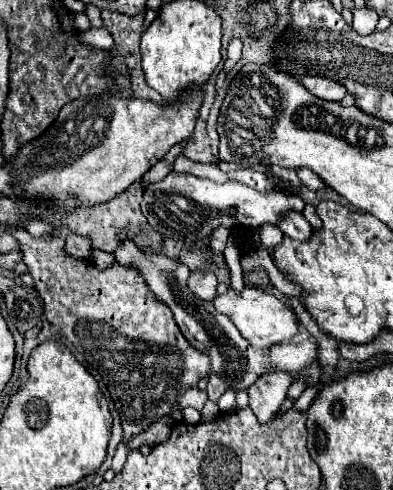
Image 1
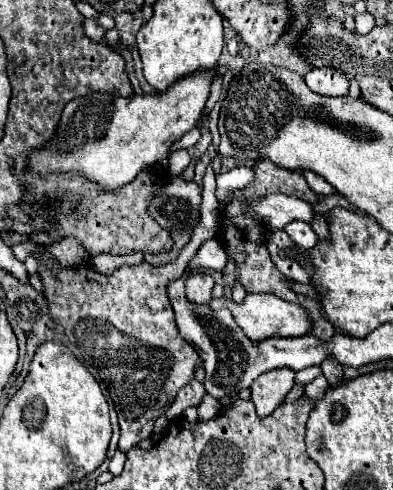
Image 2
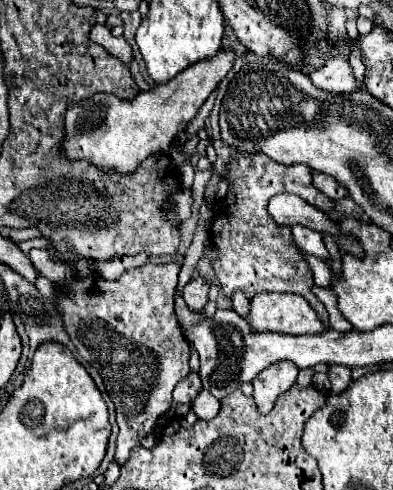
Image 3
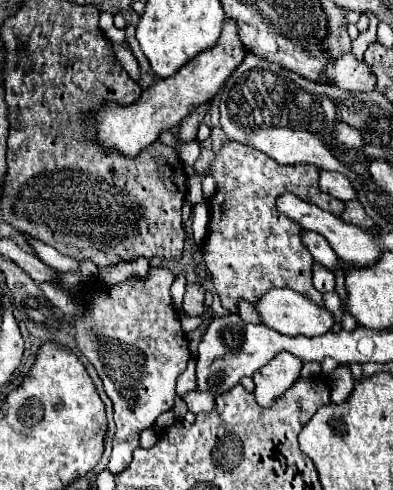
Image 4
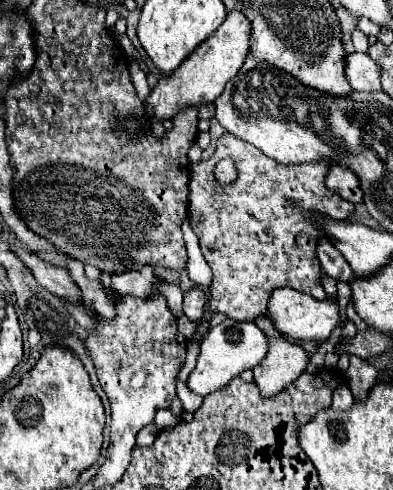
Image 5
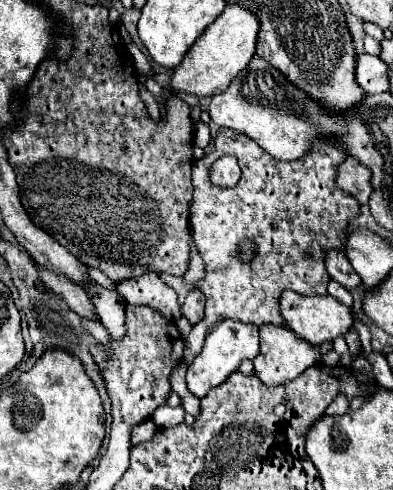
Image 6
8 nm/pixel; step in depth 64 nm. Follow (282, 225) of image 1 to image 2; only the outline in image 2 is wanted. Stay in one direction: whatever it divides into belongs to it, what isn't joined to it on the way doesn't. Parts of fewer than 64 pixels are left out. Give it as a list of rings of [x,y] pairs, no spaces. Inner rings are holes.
[[[294,220],[294,222],[286,224],[284,232],[294,240],[294,244],[298,244],[300,248],[306,248],[306,250],[318,242],[318,236],[314,234],[312,226],[304,220]]]

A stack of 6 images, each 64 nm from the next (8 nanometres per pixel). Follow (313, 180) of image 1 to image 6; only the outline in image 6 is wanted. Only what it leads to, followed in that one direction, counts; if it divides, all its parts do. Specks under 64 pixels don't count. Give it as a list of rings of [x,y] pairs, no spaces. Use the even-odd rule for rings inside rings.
[[[346,158],[338,166],[338,172],[336,172],[336,188],[346,192],[348,196],[356,198],[360,204],[366,204],[368,196],[370,196],[368,176],[370,176],[370,172],[362,164],[358,164],[352,158]]]

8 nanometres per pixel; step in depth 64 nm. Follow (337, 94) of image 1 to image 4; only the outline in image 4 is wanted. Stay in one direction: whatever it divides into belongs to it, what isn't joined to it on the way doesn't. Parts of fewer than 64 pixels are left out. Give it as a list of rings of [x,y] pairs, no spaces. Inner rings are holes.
[[[352,54],[330,60],[322,76],[330,86],[350,92],[370,92],[374,90],[376,82],[374,76],[368,72],[368,66],[364,62],[358,62]]]

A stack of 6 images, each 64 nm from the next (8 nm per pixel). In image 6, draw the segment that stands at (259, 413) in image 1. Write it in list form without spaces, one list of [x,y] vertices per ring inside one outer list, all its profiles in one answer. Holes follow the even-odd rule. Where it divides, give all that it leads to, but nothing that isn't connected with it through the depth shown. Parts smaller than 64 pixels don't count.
[[[262,324],[260,326],[260,344],[262,344],[262,348],[260,348],[262,352],[256,358],[254,368],[256,368],[256,376],[262,380],[264,386],[280,386],[290,380],[296,380],[306,368],[316,366],[320,360],[318,348],[304,344],[304,340],[292,336],[292,332],[288,332],[288,328],[284,328],[284,326]]]

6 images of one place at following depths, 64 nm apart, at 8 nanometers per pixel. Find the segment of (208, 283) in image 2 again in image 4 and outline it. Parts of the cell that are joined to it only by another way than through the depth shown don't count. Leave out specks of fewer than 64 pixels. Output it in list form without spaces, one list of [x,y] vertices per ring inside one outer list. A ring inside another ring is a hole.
[[[200,282],[188,284],[186,294],[184,294],[184,312],[188,316],[200,316],[204,310],[204,294],[206,288]]]

